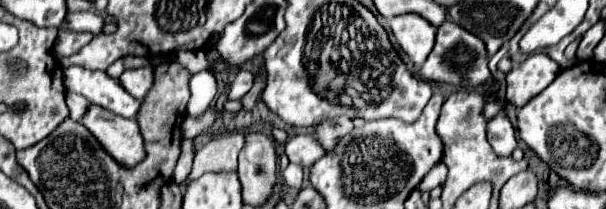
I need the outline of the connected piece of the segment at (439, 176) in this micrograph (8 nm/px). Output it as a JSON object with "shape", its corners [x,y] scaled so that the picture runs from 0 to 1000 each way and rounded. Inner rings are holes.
{"shape":[[[723,775],[723,785],[703,833],[703,852],[693,871],[690,909],[693,909],[693,919],[710,919],[713,900],[729,890],[733,861],[736,861],[736,842],[739,842],[739,804],[736,804],[729,775]]]}

